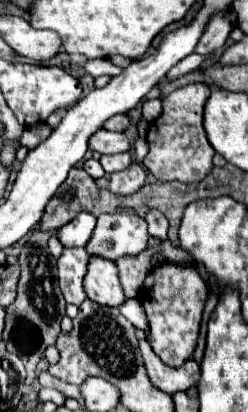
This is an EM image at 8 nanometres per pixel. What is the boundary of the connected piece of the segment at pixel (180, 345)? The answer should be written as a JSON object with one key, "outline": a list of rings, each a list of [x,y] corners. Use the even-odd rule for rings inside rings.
{"outline":[[[165,262],[149,272],[139,300],[149,318],[149,344],[165,364],[179,368],[193,356],[207,292],[209,288],[193,264]]]}

